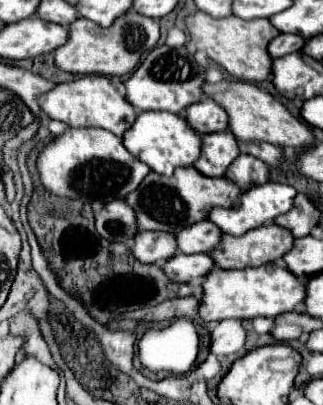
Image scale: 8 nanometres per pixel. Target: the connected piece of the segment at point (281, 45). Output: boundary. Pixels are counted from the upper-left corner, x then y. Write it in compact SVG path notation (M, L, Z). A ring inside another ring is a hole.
M280 34L270 42L268 52L272 58L280 58L280 56L302 50L304 44L306 44L306 38L302 38L300 34Z

